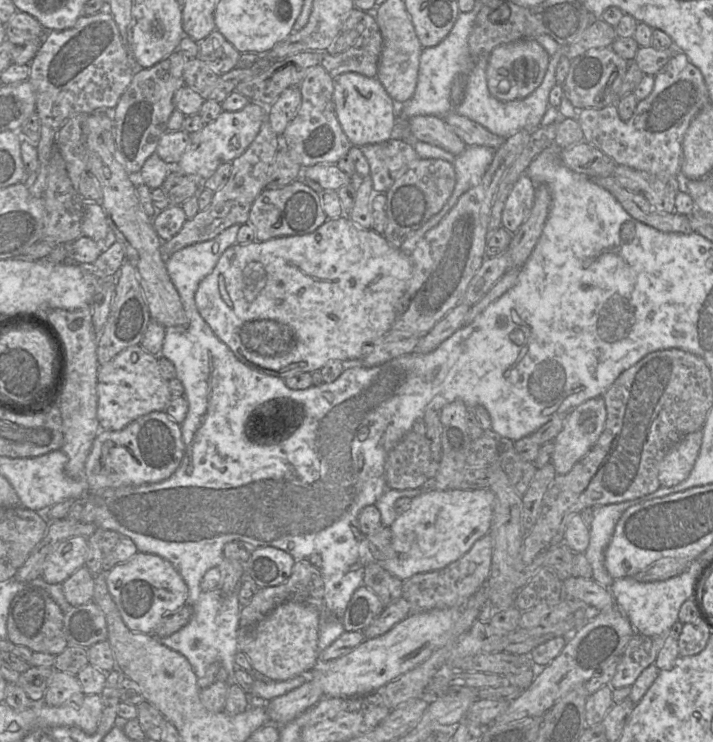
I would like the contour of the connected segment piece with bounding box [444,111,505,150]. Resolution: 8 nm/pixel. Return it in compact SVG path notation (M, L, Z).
M455 111L450 112L444 120L467 146L486 146L497 150L505 140Z

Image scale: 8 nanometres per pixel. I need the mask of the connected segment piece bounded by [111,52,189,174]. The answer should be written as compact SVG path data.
M173 52L150 68L137 68L131 83L111 111L119 160L129 174L139 174L145 161L156 152L161 136L169 131L167 123L176 109L174 95L185 85L183 71L188 60Z

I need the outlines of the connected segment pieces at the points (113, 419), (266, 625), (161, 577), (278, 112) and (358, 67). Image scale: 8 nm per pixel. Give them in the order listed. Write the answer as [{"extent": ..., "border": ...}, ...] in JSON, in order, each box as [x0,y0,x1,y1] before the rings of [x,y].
[{"extent":[97,344,172,430],"border":[[[140,344],[124,349],[110,361],[99,365],[97,378],[100,430],[121,430],[140,416],[165,411],[172,399],[169,381],[160,371],[158,356],[147,352]]]},{"extent":[238,602,319,681],"border":[[[286,602],[252,627],[238,628],[238,648],[249,659],[253,670],[273,681],[285,681],[308,674],[318,663],[319,612],[309,604]]]},{"extent":[106,552,189,634],"border":[[[137,552],[106,574],[109,593],[126,626],[134,632],[153,634],[162,620],[188,603],[189,589],[171,562],[156,554]]]},{"extent":[268,85,301,136],"border":[[[293,85],[285,89],[268,107],[271,127],[278,136],[282,136],[287,125],[294,119],[301,102],[300,85]]]},{"extent":[322,7,382,78],"border":[[[354,7],[344,19],[341,32],[352,29],[357,29],[359,33],[353,45],[336,55],[322,52],[322,66],[332,78],[346,72],[376,77],[382,35],[374,15]]]}]

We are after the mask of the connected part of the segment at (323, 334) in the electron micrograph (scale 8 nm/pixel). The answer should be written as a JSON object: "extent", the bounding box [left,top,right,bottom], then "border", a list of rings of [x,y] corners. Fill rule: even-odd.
{"extent":[195,214,412,380],"border":[[[344,214],[338,218],[327,219],[324,224],[309,234],[282,236],[250,244],[235,243],[224,251],[212,272],[200,282],[195,293],[195,303],[199,313],[214,334],[232,350],[241,362],[259,372],[285,380],[300,373],[321,370],[330,360],[358,359],[374,342],[390,331],[400,308],[400,300],[412,275],[409,254],[392,247],[383,234],[373,229],[358,227],[348,215]]]}

